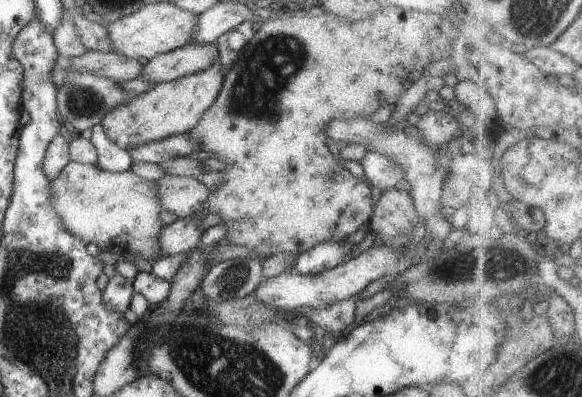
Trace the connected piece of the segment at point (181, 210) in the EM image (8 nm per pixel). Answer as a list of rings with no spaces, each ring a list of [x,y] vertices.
[[[165,174],[157,183],[163,210],[169,210],[175,213],[178,219],[188,218],[189,216],[204,216],[204,208],[206,207],[210,190],[202,182],[199,182],[196,178],[188,178],[187,176]]]

